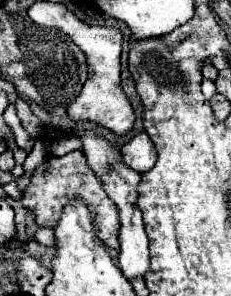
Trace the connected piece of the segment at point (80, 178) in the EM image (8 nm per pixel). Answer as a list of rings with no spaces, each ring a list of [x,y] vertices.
[[[70,152],[66,156],[46,156],[46,160],[36,168],[36,172],[32,174],[30,186],[24,192],[22,204],[26,210],[32,212],[34,220],[38,226],[46,226],[52,228],[54,224],[58,224],[58,216],[62,214],[62,208],[68,204],[68,200],[82,200],[88,210],[94,214],[94,230],[96,236],[110,248],[118,250],[118,230],[120,230],[120,222],[118,222],[118,208],[116,204],[106,196],[102,182],[98,180],[98,176],[94,176],[92,168],[88,168],[88,162],[84,158],[82,152]]]

